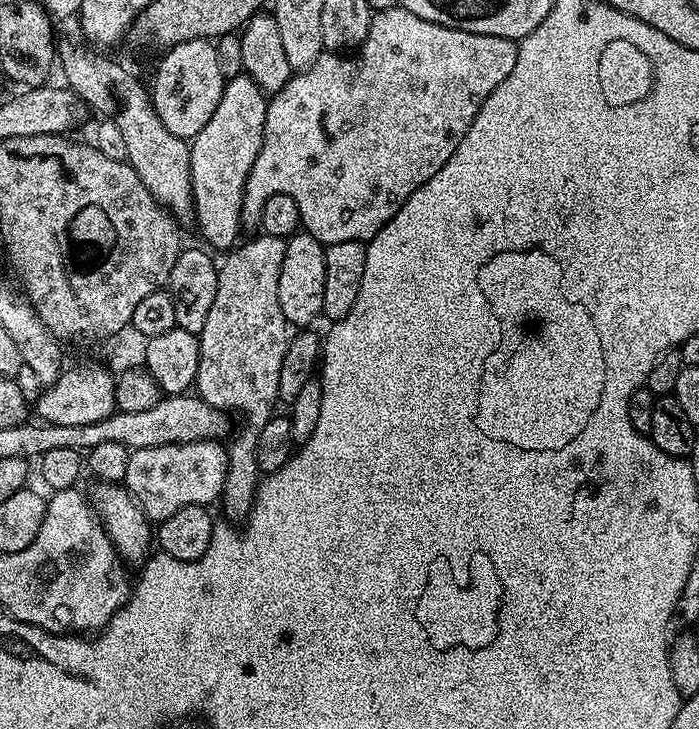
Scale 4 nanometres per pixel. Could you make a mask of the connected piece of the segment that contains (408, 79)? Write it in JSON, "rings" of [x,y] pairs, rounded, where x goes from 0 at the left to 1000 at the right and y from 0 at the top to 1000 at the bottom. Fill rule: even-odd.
{"rings":[[[571,8],[536,18],[529,41],[508,74],[482,74],[465,69],[443,92],[431,93],[419,102],[409,118],[403,118],[403,123],[388,128],[381,151],[375,206],[369,206],[369,217],[363,217],[363,228],[352,244],[349,257],[343,289],[348,311],[371,314],[375,283],[381,283],[381,272],[392,272],[392,266],[415,266],[415,272],[426,277],[426,294],[433,317],[442,318],[458,335],[468,337],[478,332],[525,332],[535,328],[541,316],[546,316],[546,310],[552,310],[552,305],[564,299],[564,294],[581,277],[581,272],[587,272],[587,266],[602,262],[608,252],[617,252],[618,246],[629,240],[644,211],[655,206],[655,195],[661,195],[667,178],[672,178],[672,167],[678,167],[690,140],[695,140],[695,134],[701,134],[701,129],[707,129],[707,123],[712,123],[712,118],[724,112],[730,96],[735,96],[740,85],[741,60],[737,55],[672,47],[667,41],[609,30],[609,25],[598,25],[598,19],[587,19]]]}

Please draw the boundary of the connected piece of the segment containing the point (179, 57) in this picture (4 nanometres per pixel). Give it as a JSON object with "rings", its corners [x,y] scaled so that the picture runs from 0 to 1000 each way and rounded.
{"rings":[[[302,53],[273,55],[249,62],[230,77],[235,78],[215,114],[217,144],[226,162],[232,162],[232,173],[237,173],[243,184],[273,193],[283,178],[300,167],[300,156],[306,156],[323,114],[318,96],[312,96],[309,62]]]}

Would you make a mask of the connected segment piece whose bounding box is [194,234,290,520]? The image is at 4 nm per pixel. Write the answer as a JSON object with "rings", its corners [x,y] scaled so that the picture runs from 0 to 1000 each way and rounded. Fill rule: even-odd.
{"rings":[[[366,321],[362,329],[345,333],[312,368],[312,403],[306,403],[306,420],[300,420],[300,432],[295,436],[295,447],[283,457],[286,462],[286,490],[283,491],[283,513],[278,528],[279,542],[288,543],[295,553],[319,565],[349,571],[349,588],[343,599],[326,615],[326,658],[320,664],[318,693],[328,712],[351,709],[359,701],[361,687],[366,679],[369,643],[366,641],[366,608],[375,584],[388,576],[392,558],[399,543],[399,514],[403,491],[409,487],[415,465],[415,446],[403,431],[403,420],[398,420],[398,376],[403,376],[403,354],[409,354],[408,326],[392,326]]]}

